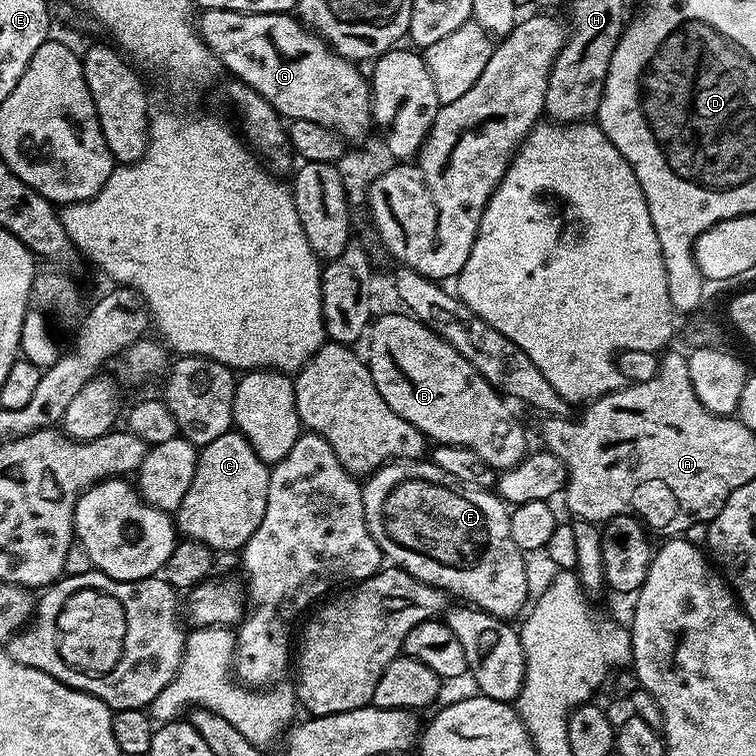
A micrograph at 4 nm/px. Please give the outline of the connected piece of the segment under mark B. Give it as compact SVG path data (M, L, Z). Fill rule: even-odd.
M399 311L388 312L385 316L377 315L371 321L370 335L367 337L367 340L369 340L366 363L372 372L374 386L378 386L378 394L382 394L382 398L386 398L386 406L390 406L390 410L394 410L394 414L406 418L406 422L410 422L415 426L429 441L435 442L436 444L466 446L466 450L474 450L474 454L478 454L478 458L482 458L485 465L493 470L503 470L519 464L529 451L528 436L524 433L523 426L516 421L515 414L512 413L511 406L513 407L513 405L501 393L492 388L490 382L486 382L486 378L482 378L482 374L478 374L478 370L474 370L474 366L470 366L470 362L466 362L466 358L462 358L462 354L458 354L458 350L454 350L454 346L450 346L450 342L446 342L437 332L427 328L421 320L416 319L415 316L409 314L407 311Z

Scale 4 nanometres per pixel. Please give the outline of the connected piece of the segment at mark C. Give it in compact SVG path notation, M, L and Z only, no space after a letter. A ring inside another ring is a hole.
M233 430L222 434L222 438L214 438L214 442L199 449L194 482L190 482L186 498L182 498L174 513L179 535L202 542L216 554L239 553L254 530L258 530L262 514L266 514L266 494L270 490L271 477L269 465L254 454L242 433Z

